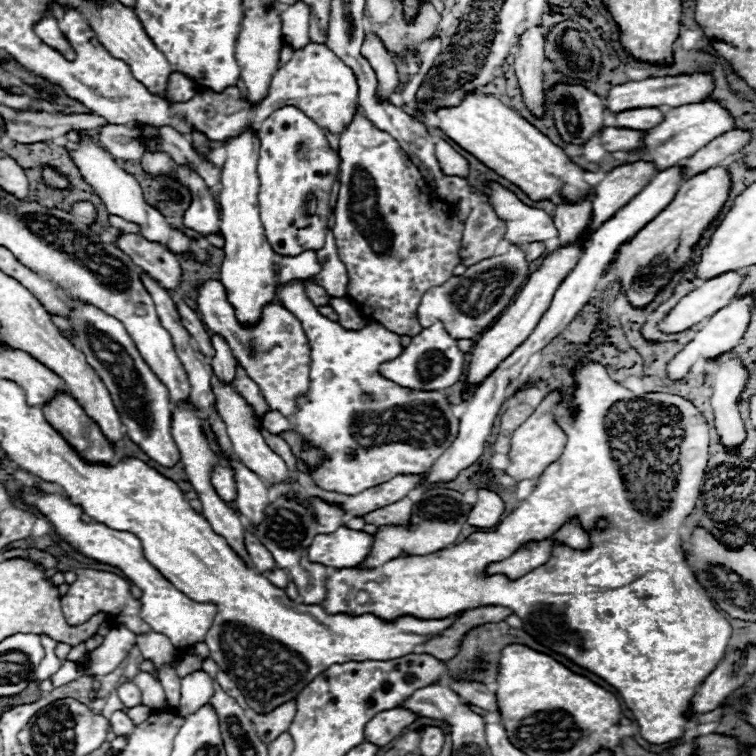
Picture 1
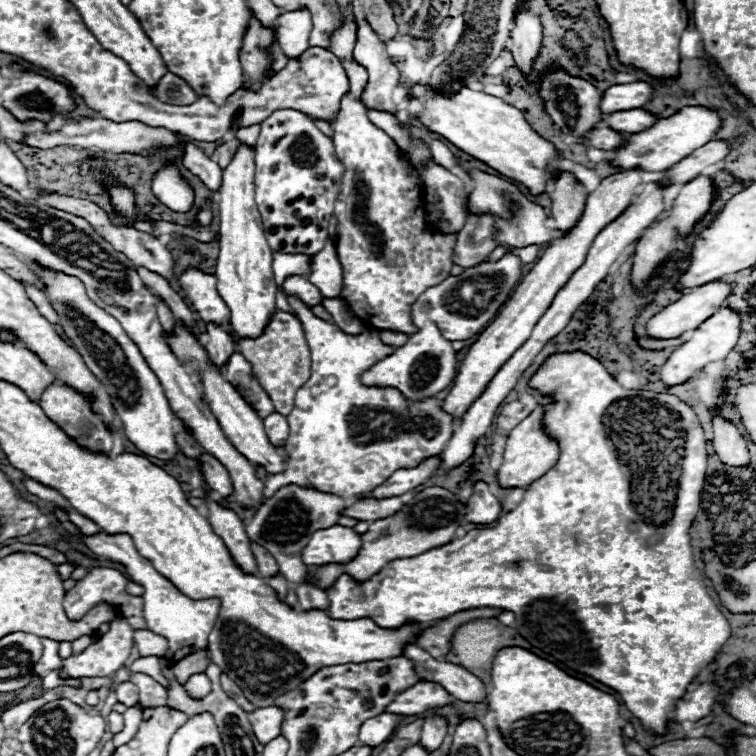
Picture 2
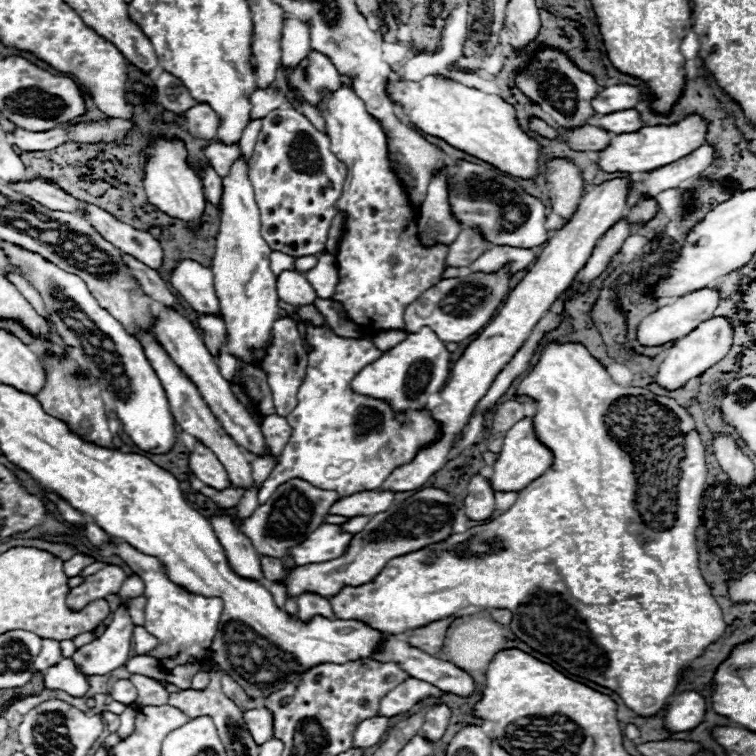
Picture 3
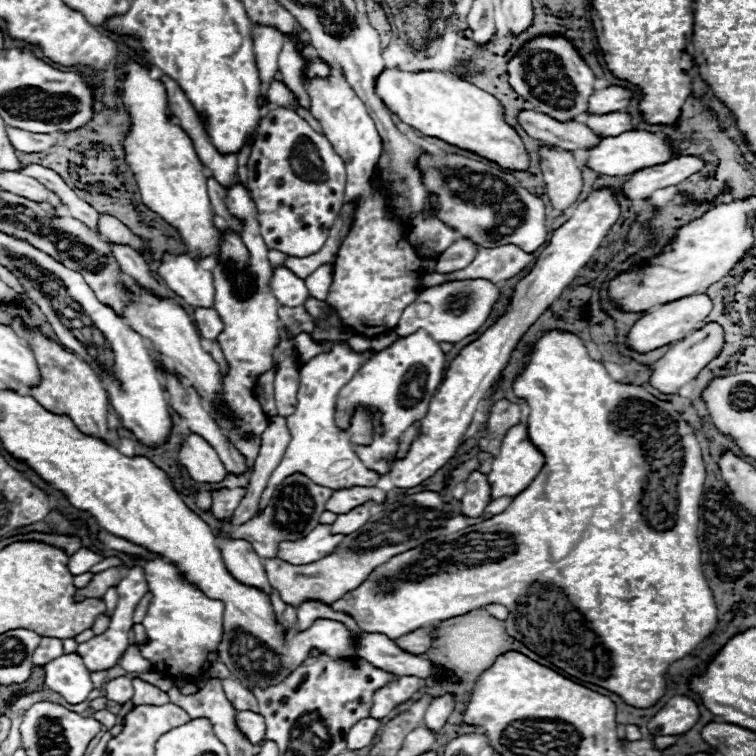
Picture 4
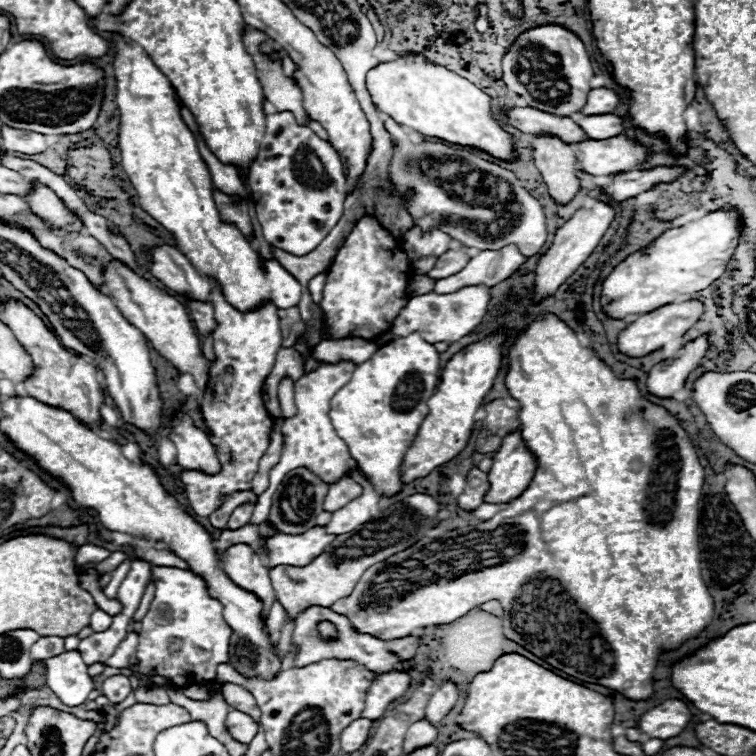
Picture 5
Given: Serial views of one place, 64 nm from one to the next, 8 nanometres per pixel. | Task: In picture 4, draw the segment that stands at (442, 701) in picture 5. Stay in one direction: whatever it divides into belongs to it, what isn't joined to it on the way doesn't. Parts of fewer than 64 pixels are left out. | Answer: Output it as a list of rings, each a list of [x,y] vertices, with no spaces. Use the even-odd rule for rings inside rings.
[[[450,694],[434,698],[434,702],[426,710],[424,726],[430,728],[434,734],[438,734],[444,728],[444,724],[448,720],[448,716],[452,714],[452,710],[454,710],[454,700],[452,700]]]

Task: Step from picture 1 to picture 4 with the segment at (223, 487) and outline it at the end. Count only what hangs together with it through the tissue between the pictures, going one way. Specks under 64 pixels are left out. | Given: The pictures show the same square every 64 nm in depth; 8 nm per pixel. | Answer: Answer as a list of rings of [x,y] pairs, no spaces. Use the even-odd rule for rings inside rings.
[[[190,434],[188,440],[184,440],[180,450],[180,464],[198,482],[218,484],[226,476],[226,468],[220,462],[216,450],[198,434]]]

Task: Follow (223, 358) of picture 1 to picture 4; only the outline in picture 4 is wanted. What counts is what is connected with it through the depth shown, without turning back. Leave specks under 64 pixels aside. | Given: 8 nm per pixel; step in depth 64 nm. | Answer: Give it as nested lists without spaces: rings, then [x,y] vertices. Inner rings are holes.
[[[196,308],[194,310],[194,322],[196,322],[196,328],[200,330],[200,336],[202,338],[208,338],[208,340],[216,340],[224,328],[220,316],[216,314],[214,308]]]

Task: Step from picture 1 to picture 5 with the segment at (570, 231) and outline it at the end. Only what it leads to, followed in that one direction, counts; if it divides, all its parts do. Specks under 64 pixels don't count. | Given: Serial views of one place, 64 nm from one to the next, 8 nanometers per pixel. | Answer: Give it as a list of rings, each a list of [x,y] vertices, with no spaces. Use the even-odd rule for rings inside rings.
[[[534,136],[532,148],[534,164],[540,170],[550,196],[556,204],[568,204],[580,190],[574,148],[552,136]]]

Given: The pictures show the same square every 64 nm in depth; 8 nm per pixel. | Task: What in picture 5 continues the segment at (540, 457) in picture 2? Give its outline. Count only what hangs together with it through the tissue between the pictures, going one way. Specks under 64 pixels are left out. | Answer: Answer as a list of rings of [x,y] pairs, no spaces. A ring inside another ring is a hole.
[[[520,428],[504,436],[500,450],[494,454],[492,470],[488,472],[490,490],[486,502],[510,502],[518,498],[530,484],[538,468],[536,456],[526,446]]]

